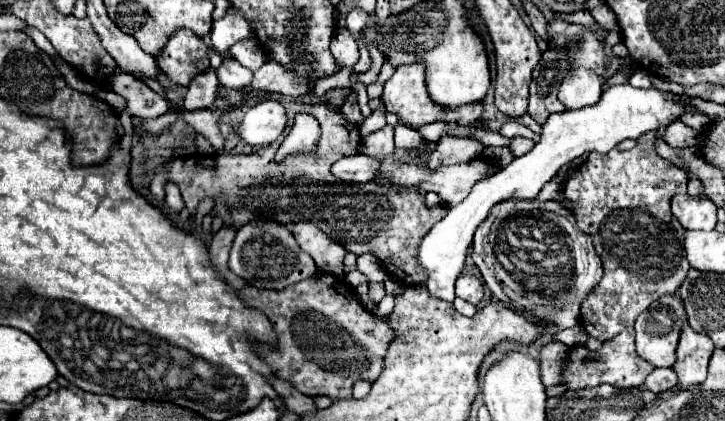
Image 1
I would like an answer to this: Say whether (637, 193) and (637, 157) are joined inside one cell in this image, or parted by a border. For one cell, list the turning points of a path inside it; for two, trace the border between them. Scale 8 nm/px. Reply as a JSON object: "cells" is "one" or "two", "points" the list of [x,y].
{"cells":"one","points":[[633,176]]}

